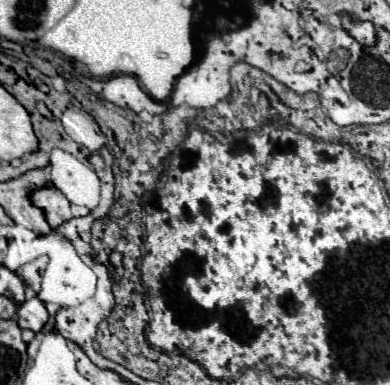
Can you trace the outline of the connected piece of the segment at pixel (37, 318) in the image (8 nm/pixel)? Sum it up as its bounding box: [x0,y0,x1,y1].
[16,298,48,332]

